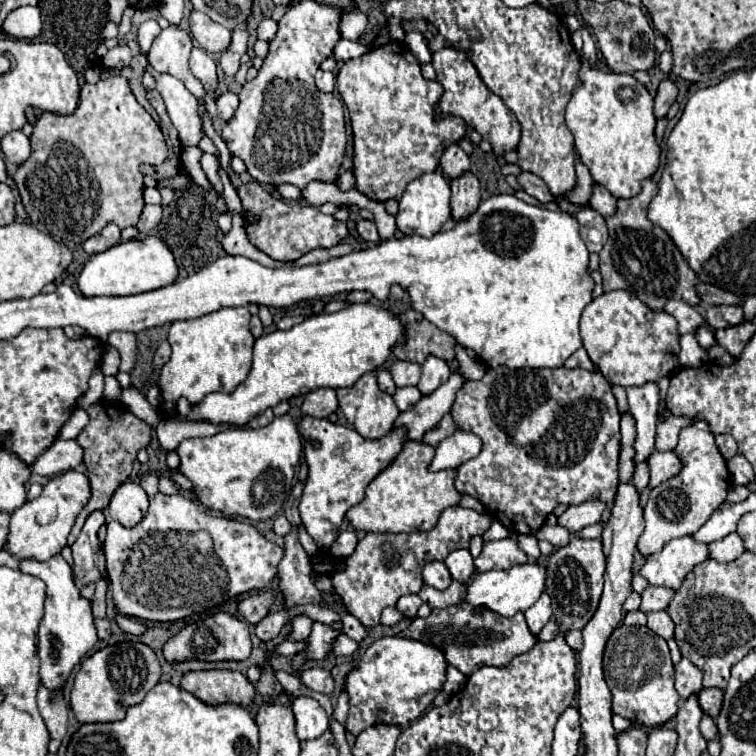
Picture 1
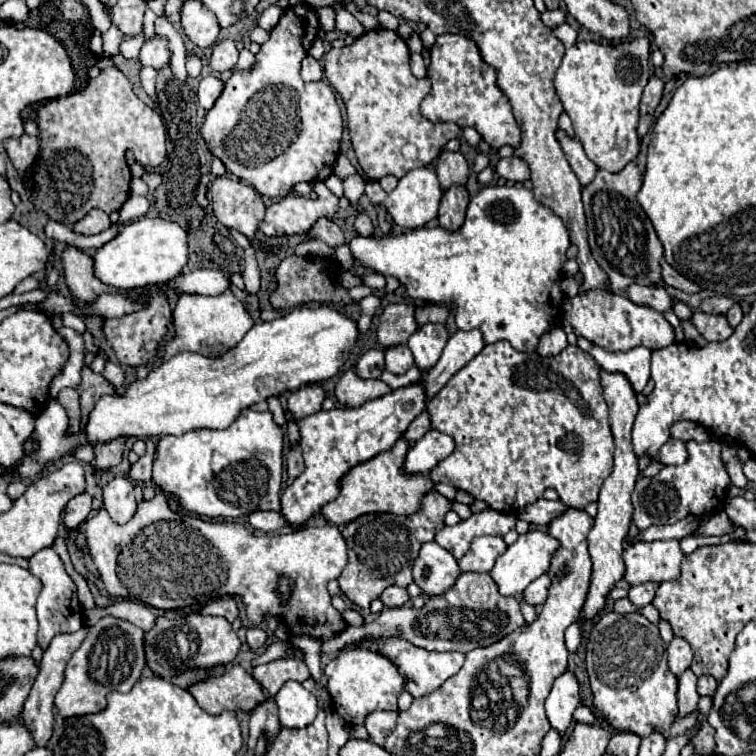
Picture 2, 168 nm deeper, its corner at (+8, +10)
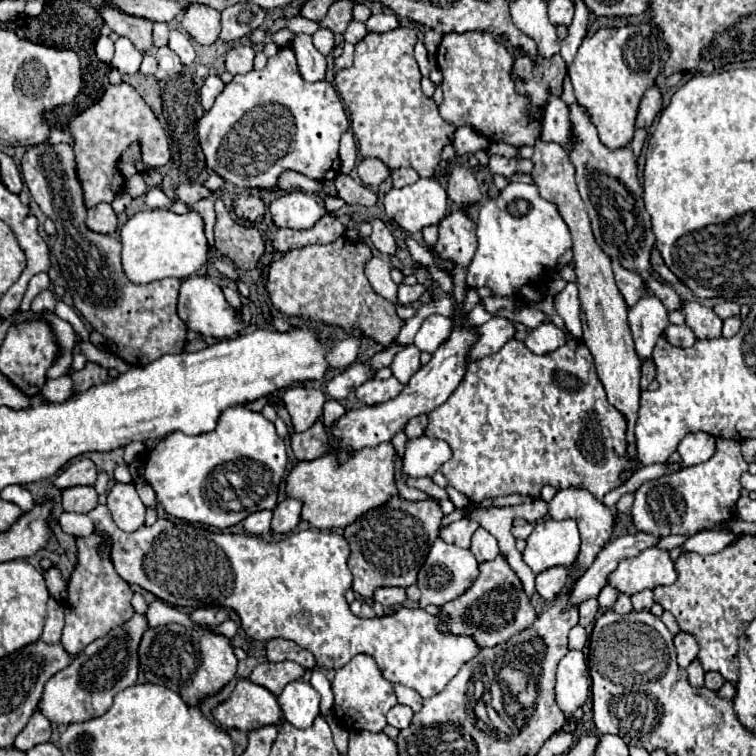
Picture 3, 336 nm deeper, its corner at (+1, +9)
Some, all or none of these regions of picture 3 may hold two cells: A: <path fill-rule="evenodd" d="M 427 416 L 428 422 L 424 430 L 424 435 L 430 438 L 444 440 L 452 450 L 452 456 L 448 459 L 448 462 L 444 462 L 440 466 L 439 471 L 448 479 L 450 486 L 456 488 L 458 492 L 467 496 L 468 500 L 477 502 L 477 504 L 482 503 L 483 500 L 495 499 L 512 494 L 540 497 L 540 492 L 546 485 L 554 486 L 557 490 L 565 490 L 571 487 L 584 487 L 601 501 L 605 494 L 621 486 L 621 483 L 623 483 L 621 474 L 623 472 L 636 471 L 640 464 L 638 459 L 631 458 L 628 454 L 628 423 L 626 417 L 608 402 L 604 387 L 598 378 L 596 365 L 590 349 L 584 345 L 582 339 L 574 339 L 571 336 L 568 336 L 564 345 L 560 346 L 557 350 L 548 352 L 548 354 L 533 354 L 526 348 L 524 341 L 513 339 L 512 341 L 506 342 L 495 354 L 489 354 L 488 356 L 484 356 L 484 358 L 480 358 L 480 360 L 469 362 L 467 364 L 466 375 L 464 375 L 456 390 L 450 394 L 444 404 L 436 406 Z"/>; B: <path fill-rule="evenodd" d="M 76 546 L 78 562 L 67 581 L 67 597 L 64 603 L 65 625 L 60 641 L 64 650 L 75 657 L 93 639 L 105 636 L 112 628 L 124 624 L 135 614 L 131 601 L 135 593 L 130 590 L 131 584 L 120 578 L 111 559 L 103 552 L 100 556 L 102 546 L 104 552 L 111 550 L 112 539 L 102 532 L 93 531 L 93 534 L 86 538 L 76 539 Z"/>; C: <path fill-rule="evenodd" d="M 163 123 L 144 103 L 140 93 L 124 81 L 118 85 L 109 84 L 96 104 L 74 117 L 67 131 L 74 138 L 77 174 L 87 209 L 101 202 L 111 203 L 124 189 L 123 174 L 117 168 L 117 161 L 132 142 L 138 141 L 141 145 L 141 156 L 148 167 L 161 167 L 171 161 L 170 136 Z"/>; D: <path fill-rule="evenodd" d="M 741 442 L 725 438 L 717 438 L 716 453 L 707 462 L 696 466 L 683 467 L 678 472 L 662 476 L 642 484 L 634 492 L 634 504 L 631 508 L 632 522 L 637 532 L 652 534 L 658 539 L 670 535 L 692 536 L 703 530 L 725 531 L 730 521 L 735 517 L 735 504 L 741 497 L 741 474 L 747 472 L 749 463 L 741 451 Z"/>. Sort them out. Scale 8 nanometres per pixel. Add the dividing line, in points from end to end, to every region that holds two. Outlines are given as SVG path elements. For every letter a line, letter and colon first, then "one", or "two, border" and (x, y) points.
A: one
B: one
C: one
D: one

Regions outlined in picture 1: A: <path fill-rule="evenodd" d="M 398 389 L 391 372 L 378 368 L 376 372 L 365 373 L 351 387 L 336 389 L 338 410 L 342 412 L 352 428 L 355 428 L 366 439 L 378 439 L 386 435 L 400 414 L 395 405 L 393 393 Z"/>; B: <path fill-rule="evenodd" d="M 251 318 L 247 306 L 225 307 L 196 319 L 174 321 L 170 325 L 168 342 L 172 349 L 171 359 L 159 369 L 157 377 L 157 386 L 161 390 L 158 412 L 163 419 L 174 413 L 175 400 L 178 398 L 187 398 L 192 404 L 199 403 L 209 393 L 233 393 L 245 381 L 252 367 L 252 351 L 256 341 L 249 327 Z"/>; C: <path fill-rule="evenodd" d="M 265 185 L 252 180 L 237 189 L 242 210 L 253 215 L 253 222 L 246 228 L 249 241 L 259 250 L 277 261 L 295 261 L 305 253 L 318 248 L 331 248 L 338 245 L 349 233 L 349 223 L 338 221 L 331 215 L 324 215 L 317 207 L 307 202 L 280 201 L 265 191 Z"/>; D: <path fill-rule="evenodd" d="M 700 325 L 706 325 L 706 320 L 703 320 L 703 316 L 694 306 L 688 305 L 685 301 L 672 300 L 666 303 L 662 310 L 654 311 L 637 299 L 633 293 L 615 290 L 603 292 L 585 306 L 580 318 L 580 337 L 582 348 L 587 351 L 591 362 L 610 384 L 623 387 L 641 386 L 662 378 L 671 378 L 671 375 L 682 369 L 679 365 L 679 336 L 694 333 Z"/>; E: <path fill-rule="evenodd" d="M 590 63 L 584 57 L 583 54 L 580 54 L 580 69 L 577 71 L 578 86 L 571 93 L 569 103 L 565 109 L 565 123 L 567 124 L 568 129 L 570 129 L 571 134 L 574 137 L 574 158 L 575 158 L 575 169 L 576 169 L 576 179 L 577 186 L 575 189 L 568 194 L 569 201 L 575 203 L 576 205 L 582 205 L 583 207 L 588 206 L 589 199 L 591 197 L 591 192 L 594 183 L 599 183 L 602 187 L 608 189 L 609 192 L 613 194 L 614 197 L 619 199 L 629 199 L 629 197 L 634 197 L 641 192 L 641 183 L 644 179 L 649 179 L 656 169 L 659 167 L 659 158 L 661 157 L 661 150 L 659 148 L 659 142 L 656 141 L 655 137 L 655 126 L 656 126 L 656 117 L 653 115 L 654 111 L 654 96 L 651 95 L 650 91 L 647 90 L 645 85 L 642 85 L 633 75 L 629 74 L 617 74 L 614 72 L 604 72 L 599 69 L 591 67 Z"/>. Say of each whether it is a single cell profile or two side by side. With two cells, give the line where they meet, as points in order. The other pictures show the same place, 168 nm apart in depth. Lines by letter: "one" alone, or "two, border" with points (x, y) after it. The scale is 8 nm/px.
A: two, border (376, 372), (376, 384), (391, 396)
B: one
C: one
D: two, border (662, 310), (668, 312), (676, 321), (679, 335)
E: two, border (575, 148), (580, 160), (588, 168), (594, 182)

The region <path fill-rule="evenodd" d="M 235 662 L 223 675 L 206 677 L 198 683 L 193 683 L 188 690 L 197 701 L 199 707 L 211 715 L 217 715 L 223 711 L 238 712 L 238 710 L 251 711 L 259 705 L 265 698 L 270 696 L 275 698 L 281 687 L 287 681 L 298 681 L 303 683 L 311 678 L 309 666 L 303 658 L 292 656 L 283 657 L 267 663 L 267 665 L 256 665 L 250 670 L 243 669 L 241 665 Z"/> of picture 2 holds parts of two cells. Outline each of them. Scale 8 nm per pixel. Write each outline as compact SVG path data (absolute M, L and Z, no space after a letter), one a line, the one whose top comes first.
M295 654L271 661L267 665L256 665L250 671L266 694L273 698L287 681L303 683L311 678L308 664Z
M235 662L223 675L206 677L188 690L199 707L211 715L223 711L251 711L268 697L252 672Z

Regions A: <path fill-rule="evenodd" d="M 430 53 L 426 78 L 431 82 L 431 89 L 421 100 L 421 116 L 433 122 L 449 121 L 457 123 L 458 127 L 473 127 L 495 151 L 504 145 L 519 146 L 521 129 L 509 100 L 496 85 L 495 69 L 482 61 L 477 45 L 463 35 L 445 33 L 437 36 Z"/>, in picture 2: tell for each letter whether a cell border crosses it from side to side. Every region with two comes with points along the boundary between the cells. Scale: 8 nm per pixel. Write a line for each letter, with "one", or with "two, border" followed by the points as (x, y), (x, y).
A: one

